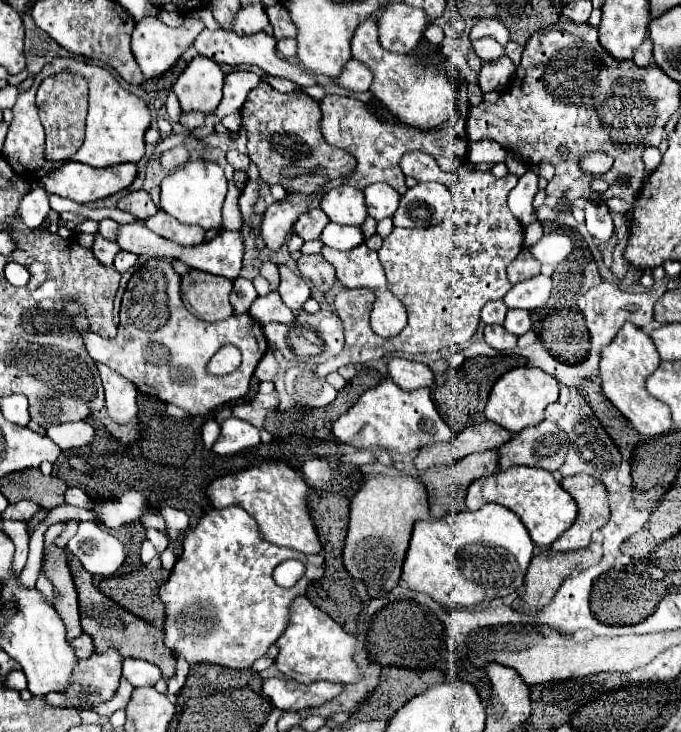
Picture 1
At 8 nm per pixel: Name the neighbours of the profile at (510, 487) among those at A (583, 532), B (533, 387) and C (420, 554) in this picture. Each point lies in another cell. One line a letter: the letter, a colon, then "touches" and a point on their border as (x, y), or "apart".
A: touches (576, 516)
B: apart
C: touches (514, 513)

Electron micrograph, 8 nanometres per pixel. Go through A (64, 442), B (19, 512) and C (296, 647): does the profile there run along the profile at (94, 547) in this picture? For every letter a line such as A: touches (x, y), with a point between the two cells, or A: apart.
A: apart
B: apart
C: apart

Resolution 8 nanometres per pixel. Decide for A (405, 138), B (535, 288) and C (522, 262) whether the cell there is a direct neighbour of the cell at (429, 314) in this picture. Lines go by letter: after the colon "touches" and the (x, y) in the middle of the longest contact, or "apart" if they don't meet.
A: touches (432, 157)
B: touches (508, 292)
C: touches (508, 265)

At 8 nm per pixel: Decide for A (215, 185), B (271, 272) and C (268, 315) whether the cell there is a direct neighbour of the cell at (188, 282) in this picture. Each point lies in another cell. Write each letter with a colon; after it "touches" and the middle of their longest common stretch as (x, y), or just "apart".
A: apart
B: apart
C: apart

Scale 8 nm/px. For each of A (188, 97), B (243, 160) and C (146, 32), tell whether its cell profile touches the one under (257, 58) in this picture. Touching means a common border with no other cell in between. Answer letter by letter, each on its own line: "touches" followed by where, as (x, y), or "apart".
A: touches (209, 58)
B: apart
C: touches (197, 35)

